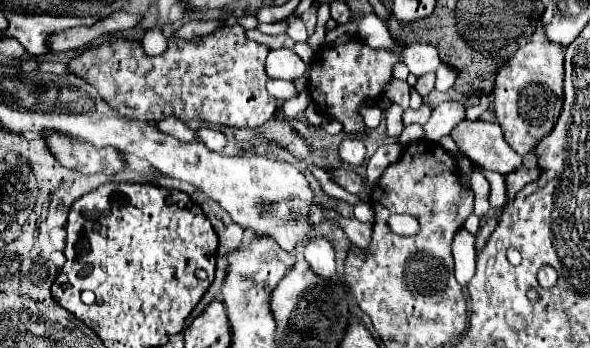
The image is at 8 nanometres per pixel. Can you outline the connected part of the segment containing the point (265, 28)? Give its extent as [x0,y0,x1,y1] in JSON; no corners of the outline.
[257,19,289,35]

